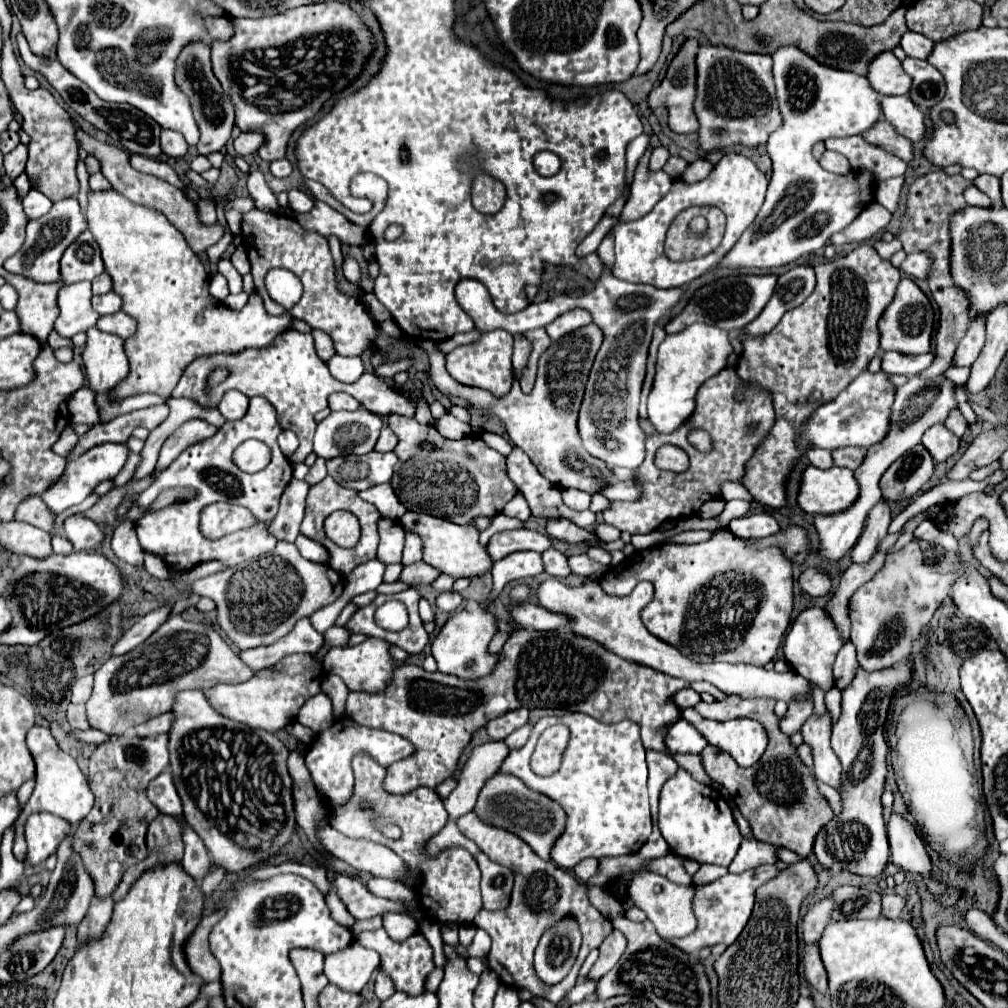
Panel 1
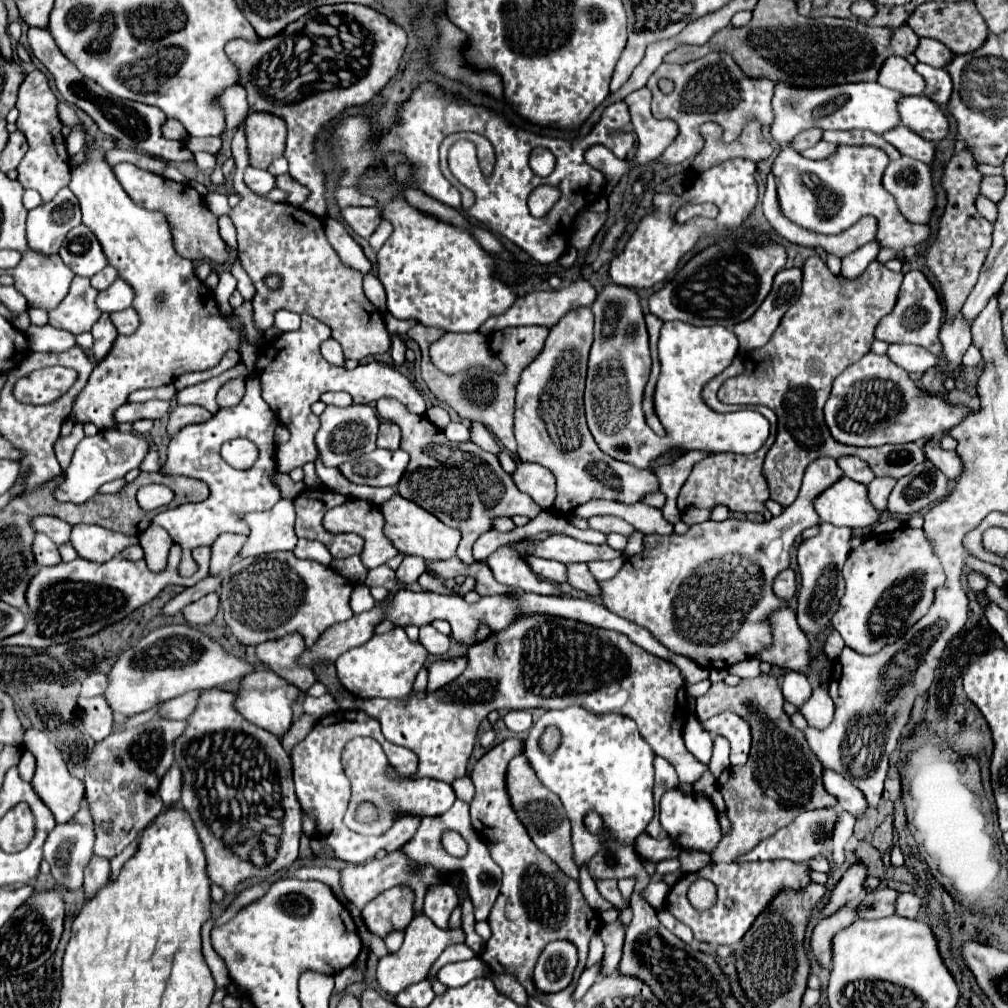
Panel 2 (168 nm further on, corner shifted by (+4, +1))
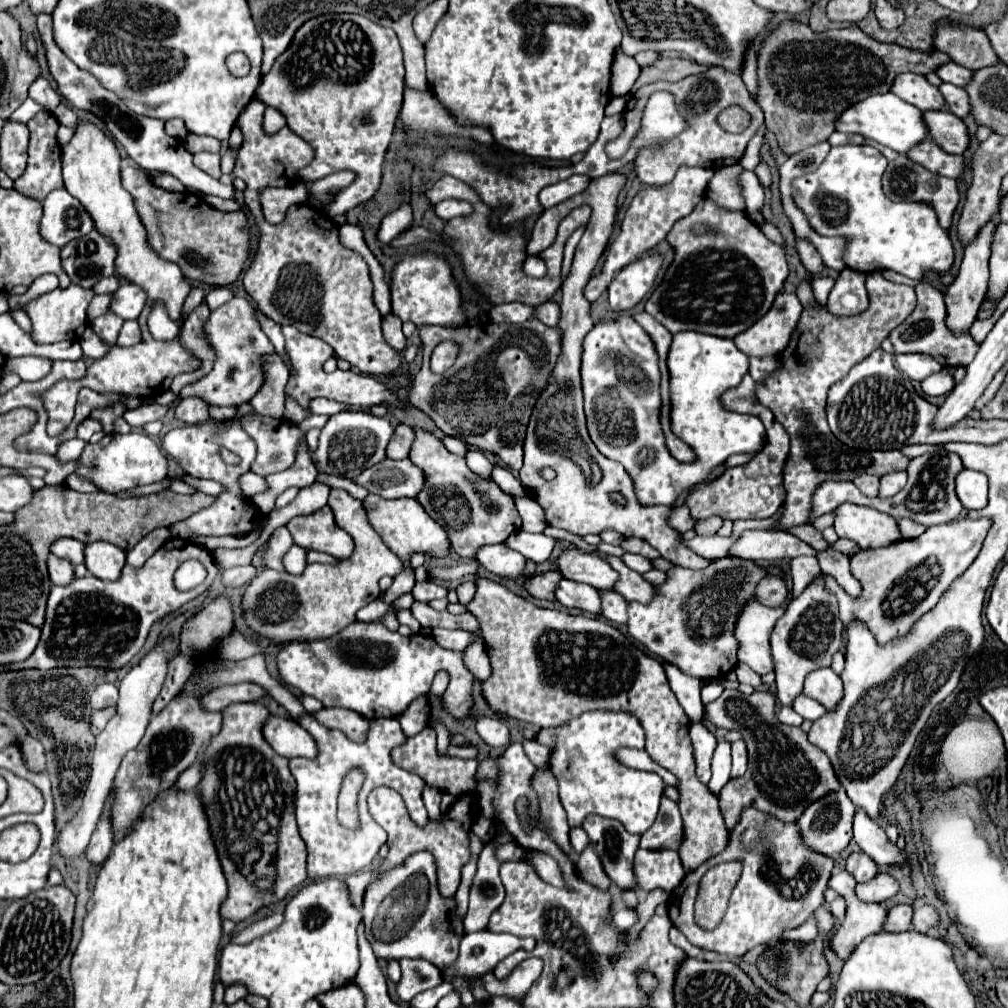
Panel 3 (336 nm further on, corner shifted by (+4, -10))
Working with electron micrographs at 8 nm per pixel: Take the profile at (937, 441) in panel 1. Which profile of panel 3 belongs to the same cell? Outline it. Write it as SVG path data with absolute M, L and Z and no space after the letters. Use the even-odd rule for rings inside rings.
M962 470L956 476L956 494L966 510L978 510L988 502L988 478L982 472Z

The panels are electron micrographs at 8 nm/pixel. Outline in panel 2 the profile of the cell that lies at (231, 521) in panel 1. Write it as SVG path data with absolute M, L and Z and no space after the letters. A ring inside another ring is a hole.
M280 499L266 513L244 515L250 525L250 537L240 552L240 558L258 557L272 551L292 551L296 547L294 505L292 499Z

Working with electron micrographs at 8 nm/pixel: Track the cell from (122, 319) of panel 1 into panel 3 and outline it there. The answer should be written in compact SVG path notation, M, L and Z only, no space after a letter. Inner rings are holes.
M126 320L120 336L118 336L118 346L134 346L140 342L140 326L136 320Z

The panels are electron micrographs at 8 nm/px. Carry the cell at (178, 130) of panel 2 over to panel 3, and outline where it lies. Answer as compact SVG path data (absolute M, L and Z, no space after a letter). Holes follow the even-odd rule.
M174 118L174 120L166 122L166 132L168 132L168 136L178 138L178 140L184 140L184 138L188 136L188 130L186 130L184 122L182 122L182 120L178 120L178 118Z

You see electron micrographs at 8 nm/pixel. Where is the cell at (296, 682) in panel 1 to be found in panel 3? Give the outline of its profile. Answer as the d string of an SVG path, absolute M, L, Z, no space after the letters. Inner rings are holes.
M268 716L262 734L266 742L274 748L284 758L314 758L318 754L314 738L294 720L290 718L278 718L278 716Z

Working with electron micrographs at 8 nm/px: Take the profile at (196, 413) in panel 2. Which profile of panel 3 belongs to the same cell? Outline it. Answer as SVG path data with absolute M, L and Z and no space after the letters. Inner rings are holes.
M182 398L176 406L176 420L184 424L198 424L208 420L208 404L200 398Z

